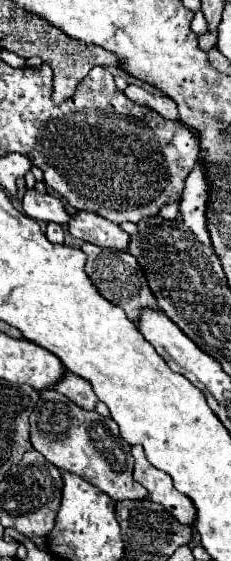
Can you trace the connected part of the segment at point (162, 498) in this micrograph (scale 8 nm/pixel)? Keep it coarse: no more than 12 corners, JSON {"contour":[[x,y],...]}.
{"contour":[[133,446],[135,480],[149,500],[169,510],[181,524],[193,524],[195,508],[173,488],[169,474]]}

